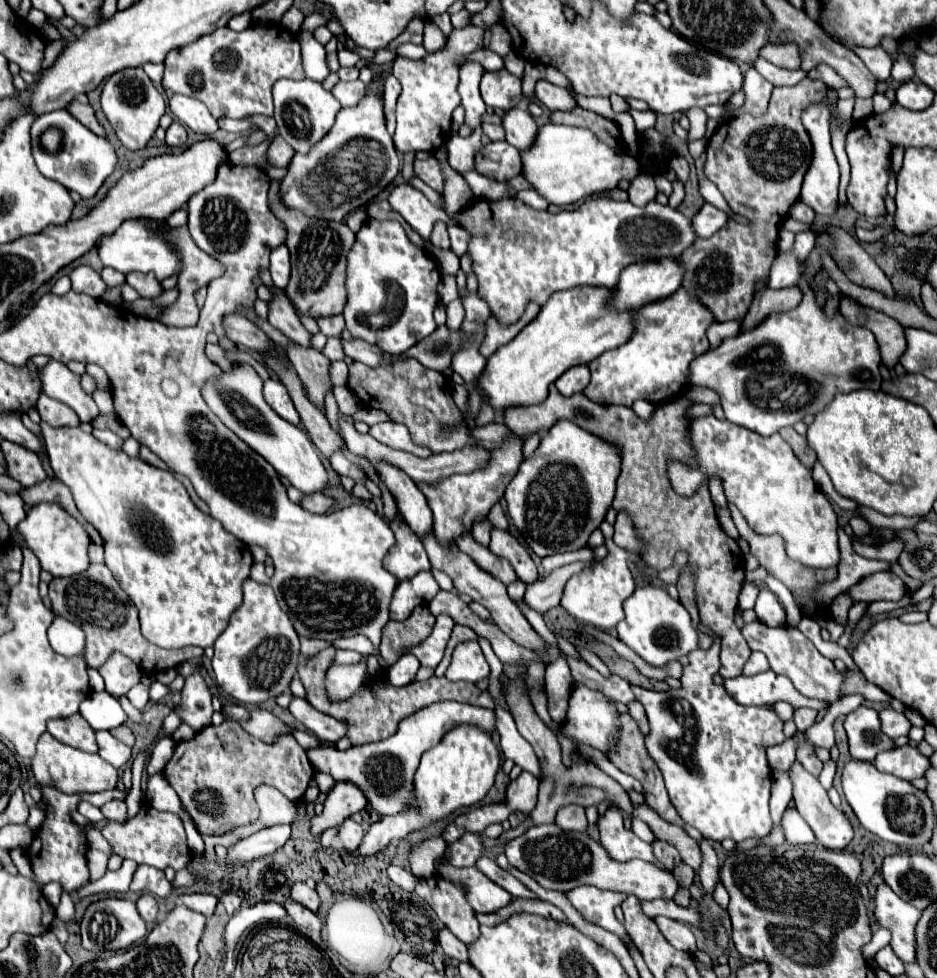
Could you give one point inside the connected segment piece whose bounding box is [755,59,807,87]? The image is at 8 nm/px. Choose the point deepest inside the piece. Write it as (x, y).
(776, 75)

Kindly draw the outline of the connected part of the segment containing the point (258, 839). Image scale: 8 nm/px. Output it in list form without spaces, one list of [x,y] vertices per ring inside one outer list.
[[[291,823],[261,829],[261,831],[253,833],[251,837],[233,845],[229,849],[227,859],[229,859],[229,863],[253,861],[257,857],[263,857],[263,855],[269,855],[269,853],[277,851],[279,847],[283,847],[287,843],[289,837],[291,837]]]

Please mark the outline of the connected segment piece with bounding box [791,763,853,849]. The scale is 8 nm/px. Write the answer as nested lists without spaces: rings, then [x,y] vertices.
[[[795,763],[791,767],[791,779],[793,779],[793,799],[795,799],[795,805],[797,805],[797,811],[807,821],[807,825],[813,829],[817,843],[827,847],[827,849],[845,849],[853,839],[853,827],[849,823],[849,819],[845,817],[845,813],[831,805],[827,791],[821,787],[819,779],[809,775],[801,767],[801,763]]]

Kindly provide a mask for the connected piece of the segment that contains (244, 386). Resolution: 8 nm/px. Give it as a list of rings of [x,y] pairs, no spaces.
[[[237,365],[231,373],[223,373],[217,381],[209,381],[203,387],[203,397],[209,409],[229,427],[241,441],[245,441],[255,453],[259,453],[273,469],[289,479],[289,483],[303,495],[323,493],[327,489],[327,471],[321,463],[319,451],[313,447],[309,435],[289,421],[281,419],[263,399],[263,381],[249,365]]]

